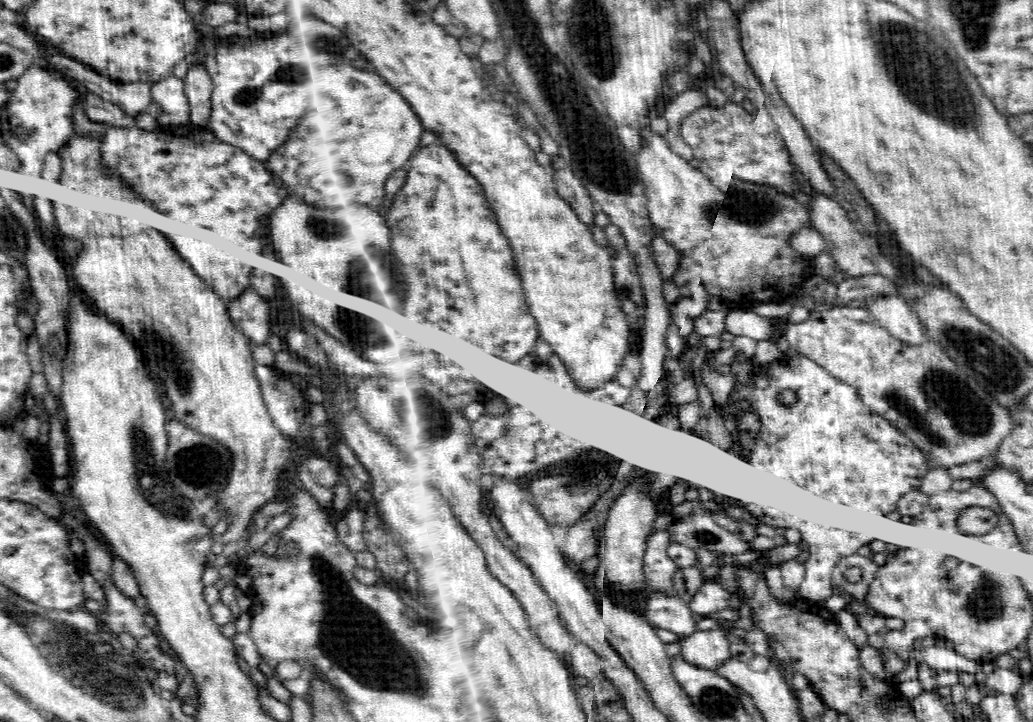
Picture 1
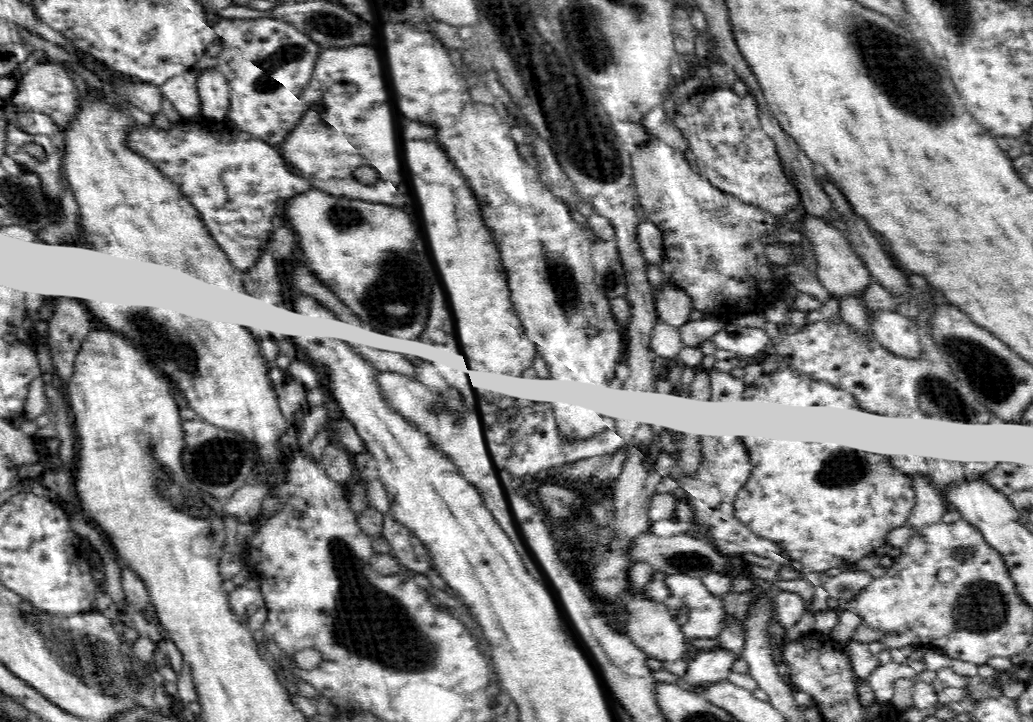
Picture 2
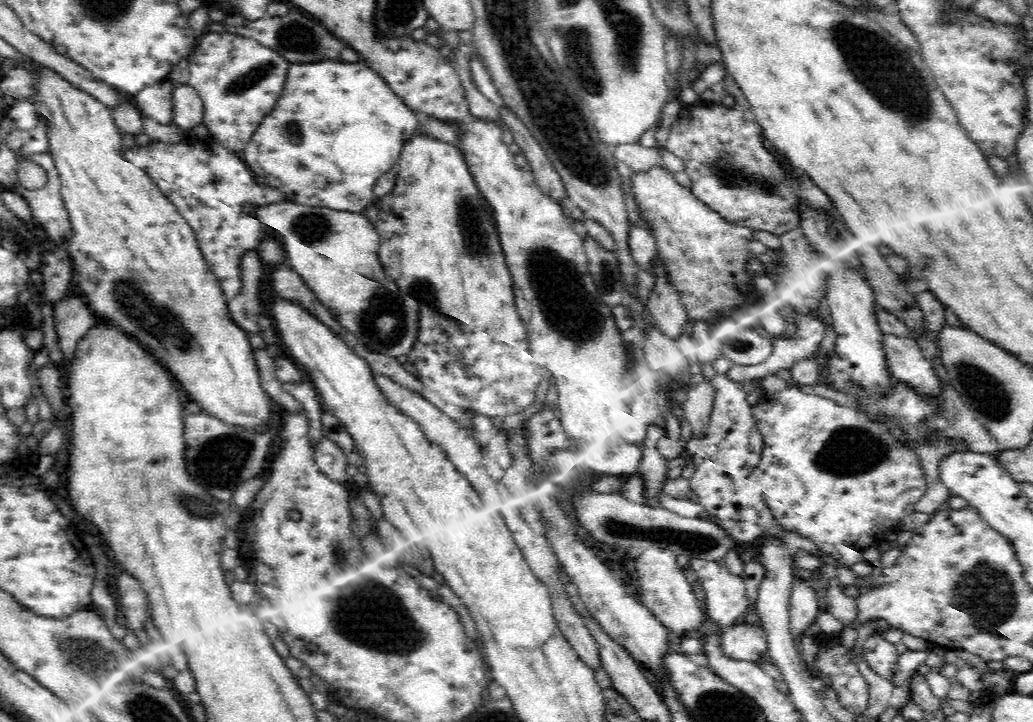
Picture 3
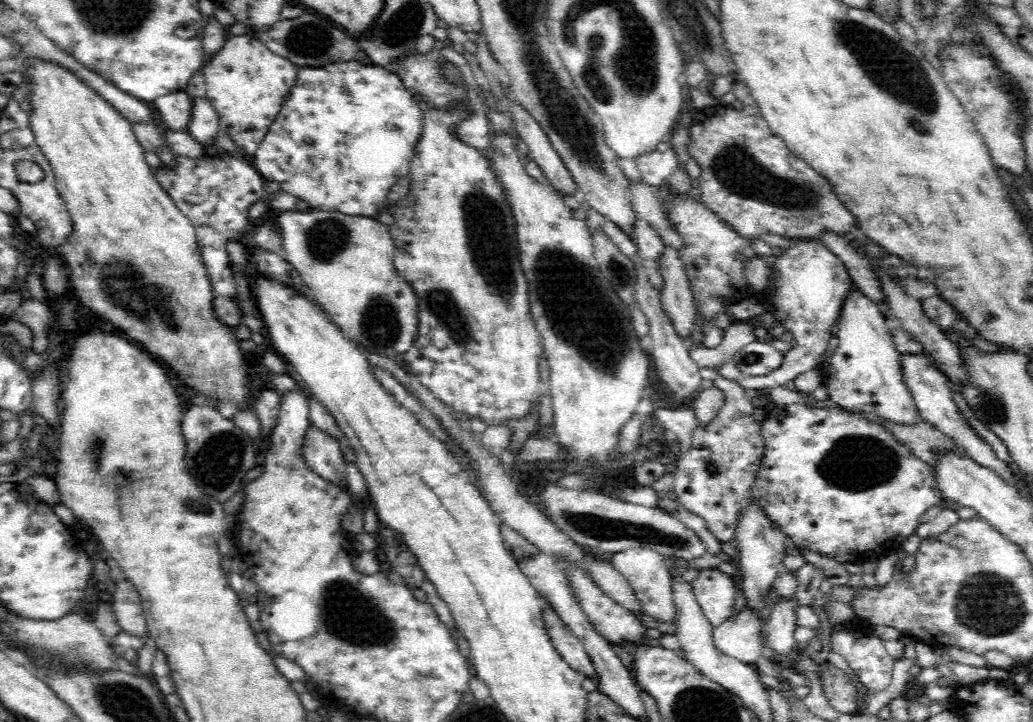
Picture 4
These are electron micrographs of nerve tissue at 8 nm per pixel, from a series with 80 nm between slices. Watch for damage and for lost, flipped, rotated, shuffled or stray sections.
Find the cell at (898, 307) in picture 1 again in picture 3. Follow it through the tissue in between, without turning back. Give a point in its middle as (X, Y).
(906, 361)

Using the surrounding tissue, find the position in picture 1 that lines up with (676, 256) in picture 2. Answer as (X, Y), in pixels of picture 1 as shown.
(687, 263)

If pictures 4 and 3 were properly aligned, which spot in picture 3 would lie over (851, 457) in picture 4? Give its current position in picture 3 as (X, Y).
(846, 449)

